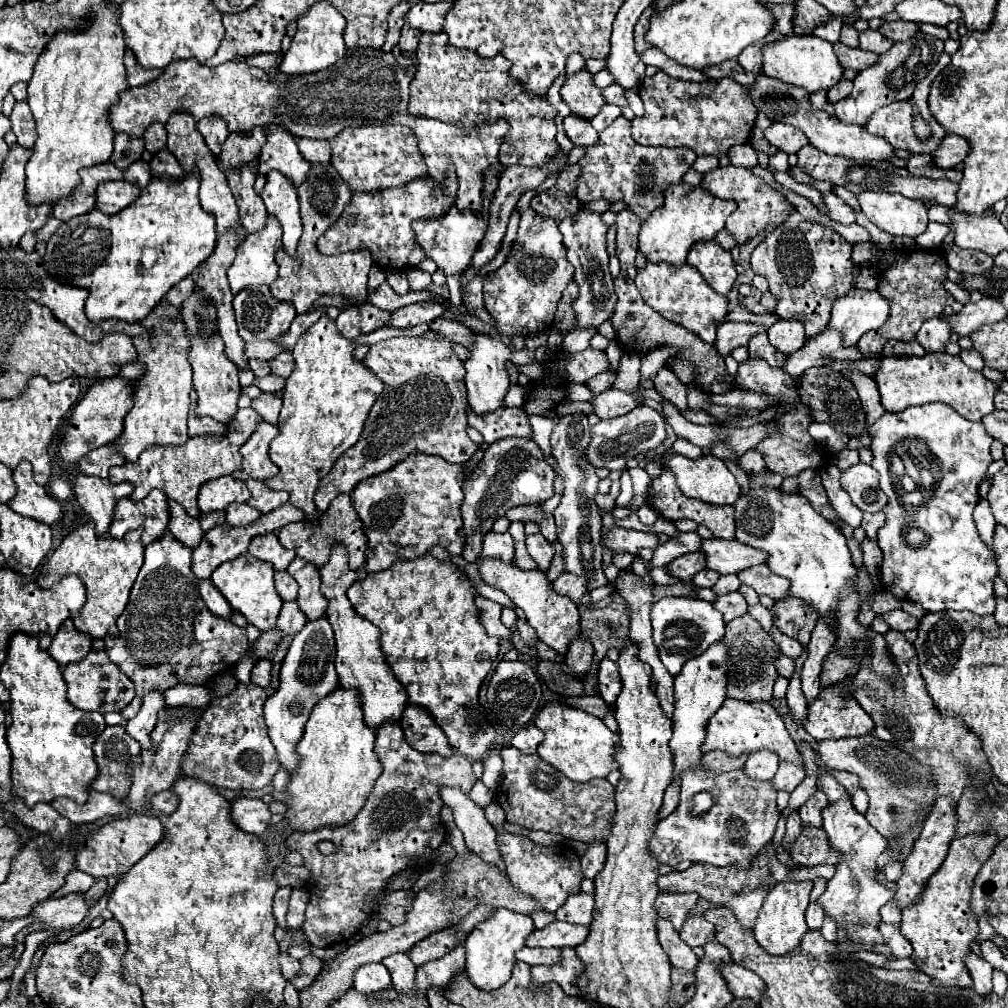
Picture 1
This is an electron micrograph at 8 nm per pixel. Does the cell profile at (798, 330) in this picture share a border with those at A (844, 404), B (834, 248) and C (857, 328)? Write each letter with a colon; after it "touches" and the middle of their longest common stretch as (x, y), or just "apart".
A: apart
B: touches (798, 320)
C: apart

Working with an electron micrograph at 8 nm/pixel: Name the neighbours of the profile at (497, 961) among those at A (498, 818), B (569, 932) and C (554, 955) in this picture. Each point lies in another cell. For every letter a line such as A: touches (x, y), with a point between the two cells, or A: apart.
A: apart
B: touches (528, 936)
C: touches (518, 950)

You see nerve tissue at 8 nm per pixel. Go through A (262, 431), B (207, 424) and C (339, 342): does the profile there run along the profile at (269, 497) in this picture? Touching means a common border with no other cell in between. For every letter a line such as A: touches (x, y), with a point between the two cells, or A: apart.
A: touches (255, 478)
B: apart
C: touches (277, 489)

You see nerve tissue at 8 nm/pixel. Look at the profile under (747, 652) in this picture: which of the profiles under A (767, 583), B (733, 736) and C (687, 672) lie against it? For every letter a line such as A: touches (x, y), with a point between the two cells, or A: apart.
A: apart
B: touches (747, 701)
C: touches (725, 666)

